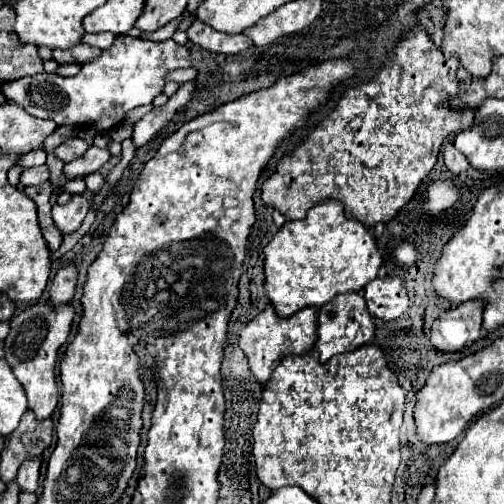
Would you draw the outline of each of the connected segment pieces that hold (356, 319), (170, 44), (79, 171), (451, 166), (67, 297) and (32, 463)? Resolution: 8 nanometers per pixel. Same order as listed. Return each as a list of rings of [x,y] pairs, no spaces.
[[[343,293],[337,295],[333,301],[325,303],[319,309],[319,319],[317,319],[319,327],[317,327],[317,349],[319,349],[319,359],[325,363],[327,359],[331,359],[333,355],[339,353],[349,353],[353,349],[359,349],[361,345],[367,345],[373,339],[373,331],[375,331],[375,323],[367,311],[365,299],[359,297],[357,293]]]
[[[121,35],[97,59],[83,63],[81,73],[75,77],[63,77],[43,71],[39,75],[5,83],[1,87],[1,93],[39,119],[51,119],[57,125],[93,123],[99,131],[109,131],[125,119],[127,111],[151,103],[163,91],[169,71],[191,65],[191,51],[185,45],[175,43],[173,39],[149,41]]]
[[[91,145],[89,151],[83,153],[83,157],[79,157],[79,159],[75,159],[71,163],[65,163],[63,173],[69,179],[77,179],[77,177],[83,177],[83,175],[99,171],[109,159],[111,159],[111,153],[107,149],[99,149],[99,147]]]
[[[447,145],[445,147],[445,165],[447,165],[447,169],[453,173],[453,175],[459,175],[459,173],[465,173],[467,169],[469,169],[469,163],[467,163],[467,159],[465,159],[465,155],[463,153],[459,153],[453,145]]]
[[[69,263],[67,267],[59,269],[57,275],[53,277],[51,289],[49,289],[49,303],[53,307],[67,305],[73,299],[75,285],[77,285],[77,271],[75,271],[75,265]]]
[[[29,459],[21,465],[15,483],[19,485],[19,491],[27,491],[27,493],[35,493],[39,487],[39,467],[41,461],[39,459]]]

